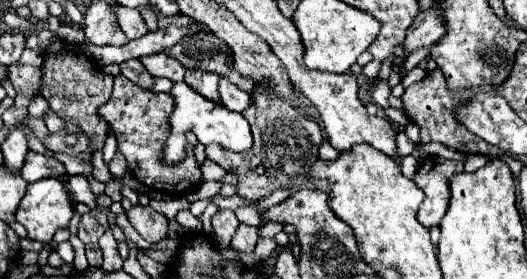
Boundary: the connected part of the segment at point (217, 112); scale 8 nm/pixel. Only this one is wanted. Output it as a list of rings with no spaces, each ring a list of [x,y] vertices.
[[[183,81],[173,85],[171,95],[175,99],[175,111],[171,115],[171,135],[165,149],[160,154],[165,165],[177,165],[185,158],[187,146],[185,135],[188,131],[193,131],[203,145],[217,143],[227,151],[249,153],[249,149],[253,147],[253,135],[251,135],[247,119],[241,113],[227,111],[227,107],[223,107],[219,103],[211,103],[209,99],[203,99],[199,93],[195,93],[191,87],[187,87]]]

